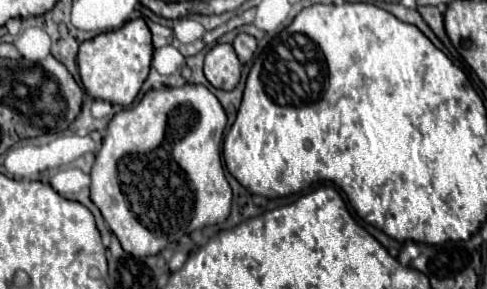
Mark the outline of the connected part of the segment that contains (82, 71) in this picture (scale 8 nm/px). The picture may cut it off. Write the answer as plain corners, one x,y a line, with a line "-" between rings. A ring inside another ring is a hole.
133,19
133,21
127,21
121,29
99,33
97,37
81,43
77,53
79,77
85,91
91,97
127,107
133,103
143,81
149,75
151,57
153,57
151,31
143,19

